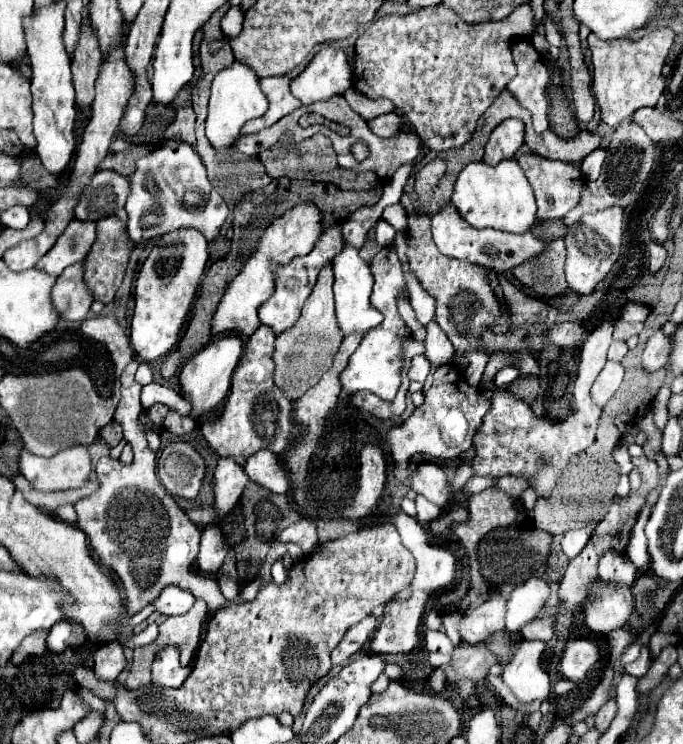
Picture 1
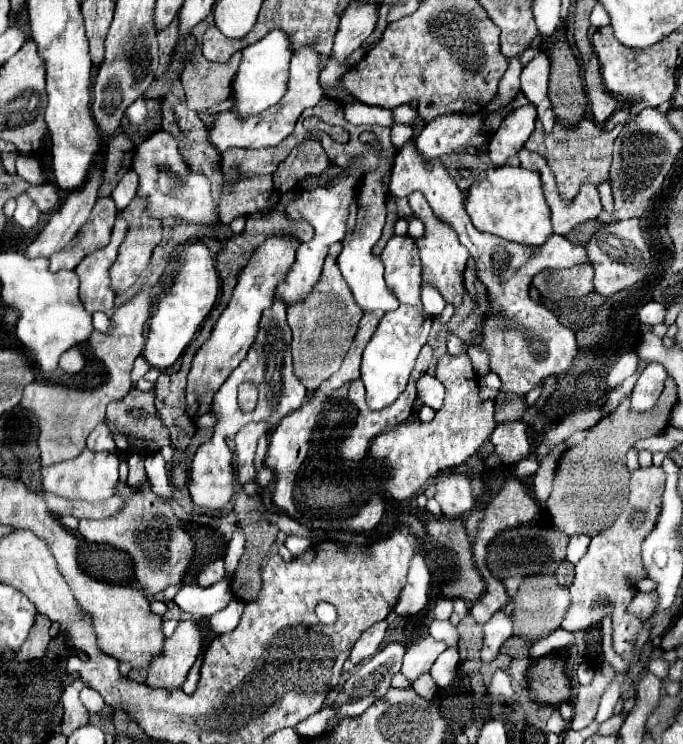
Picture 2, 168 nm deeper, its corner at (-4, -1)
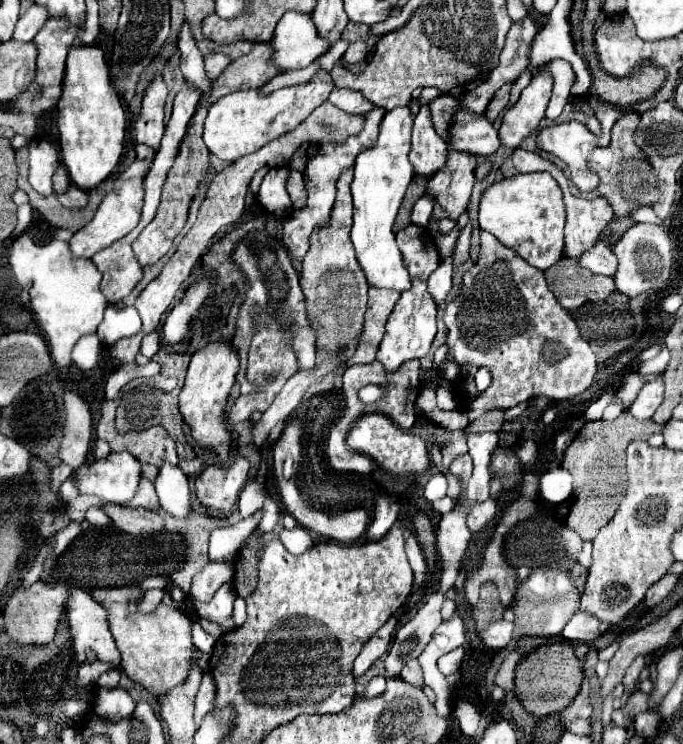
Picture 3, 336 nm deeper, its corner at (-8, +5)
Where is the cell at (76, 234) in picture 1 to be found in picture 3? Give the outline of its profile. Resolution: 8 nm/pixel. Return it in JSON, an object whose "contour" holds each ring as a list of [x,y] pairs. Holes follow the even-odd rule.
{"contour":[[[136,158],[122,174],[116,176],[114,188],[104,196],[92,222],[86,224],[82,230],[78,230],[74,238],[70,240],[70,250],[74,256],[92,258],[98,250],[110,246],[118,238],[124,238],[128,232],[132,232],[138,226],[140,214],[142,214],[142,202],[144,202],[144,178],[150,172],[150,168],[152,168],[152,162]]]}

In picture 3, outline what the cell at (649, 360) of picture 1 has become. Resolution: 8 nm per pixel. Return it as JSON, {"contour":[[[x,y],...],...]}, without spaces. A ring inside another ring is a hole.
{"contour":[[[662,376],[648,382],[636,402],[630,406],[630,414],[636,418],[636,420],[650,420],[656,412],[656,408],[662,404],[662,398],[664,398],[664,382],[662,382]]]}

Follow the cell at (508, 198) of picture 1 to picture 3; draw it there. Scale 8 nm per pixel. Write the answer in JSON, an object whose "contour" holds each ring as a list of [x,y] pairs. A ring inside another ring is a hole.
{"contour":[[[548,172],[516,174],[502,182],[494,182],[480,200],[478,224],[494,234],[504,246],[512,248],[530,266],[540,270],[550,268],[564,252],[564,222],[566,208],[558,182]]]}

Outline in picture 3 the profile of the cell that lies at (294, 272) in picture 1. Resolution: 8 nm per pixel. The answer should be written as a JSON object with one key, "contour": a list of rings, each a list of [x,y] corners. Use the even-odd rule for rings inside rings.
{"contour":[[[372,108],[370,112],[364,114],[364,130],[352,138],[348,138],[346,142],[342,144],[324,144],[318,148],[316,156],[312,156],[308,160],[308,166],[304,170],[304,182],[306,182],[306,188],[308,188],[308,206],[302,208],[302,210],[294,210],[286,220],[284,220],[284,242],[290,250],[290,256],[298,262],[302,262],[304,254],[308,252],[310,248],[310,242],[308,242],[308,236],[310,232],[318,226],[318,224],[326,224],[328,218],[330,218],[330,212],[332,212],[332,206],[334,206],[334,200],[336,200],[336,180],[338,176],[354,164],[356,156],[366,150],[368,146],[372,146],[376,142],[376,136],[378,136],[378,124],[382,122],[386,110],[384,108]]]}

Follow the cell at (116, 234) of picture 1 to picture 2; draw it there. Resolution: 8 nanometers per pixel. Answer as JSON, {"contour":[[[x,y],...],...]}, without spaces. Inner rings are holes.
{"contour":[[[134,198],[126,210],[122,210],[122,214],[128,221],[128,232],[126,232],[126,238],[124,238],[124,244],[120,244],[120,252],[118,252],[118,258],[116,262],[112,264],[110,268],[110,280],[112,280],[112,290],[116,294],[128,290],[140,276],[140,272],[146,268],[150,256],[152,256],[152,250],[154,246],[162,240],[162,224],[158,220],[152,220],[142,204],[142,200]]]}

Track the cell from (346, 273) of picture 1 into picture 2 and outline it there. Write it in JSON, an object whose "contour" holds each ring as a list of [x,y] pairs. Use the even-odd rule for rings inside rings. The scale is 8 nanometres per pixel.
{"contour":[[[380,162],[380,168],[376,172],[370,172],[364,176],[362,188],[360,188],[360,196],[358,196],[358,220],[354,230],[344,238],[342,242],[342,252],[338,256],[338,266],[340,272],[356,300],[356,304],[360,306],[362,312],[374,312],[374,310],[382,310],[382,312],[392,312],[398,308],[398,300],[392,292],[388,292],[386,282],[384,282],[384,266],[382,260],[378,256],[372,254],[374,244],[380,240],[382,228],[384,228],[384,220],[386,220],[386,196],[388,196],[388,180],[390,180],[390,166]]]}

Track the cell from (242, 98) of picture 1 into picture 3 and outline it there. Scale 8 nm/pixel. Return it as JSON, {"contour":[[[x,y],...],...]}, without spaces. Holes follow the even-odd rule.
{"contour":[[[290,10],[280,18],[274,40],[268,44],[274,48],[272,62],[276,62],[282,72],[306,68],[332,48],[330,42],[324,42],[324,38],[316,34],[312,14],[298,10]]]}

